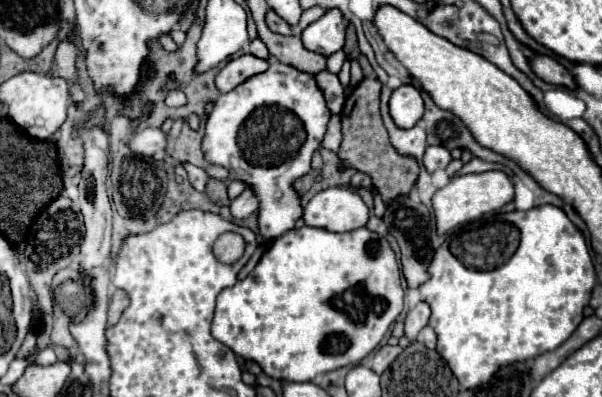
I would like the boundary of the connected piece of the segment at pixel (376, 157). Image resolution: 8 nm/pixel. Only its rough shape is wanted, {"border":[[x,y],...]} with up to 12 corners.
{"border":[[362,79],[342,109],[340,171],[372,177],[388,205],[408,195],[418,163],[382,123],[380,81]]}

